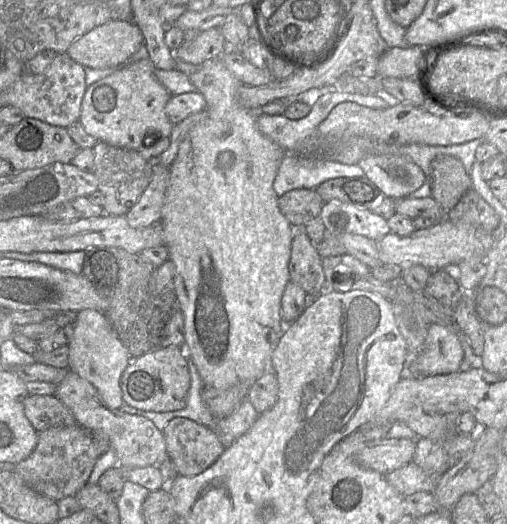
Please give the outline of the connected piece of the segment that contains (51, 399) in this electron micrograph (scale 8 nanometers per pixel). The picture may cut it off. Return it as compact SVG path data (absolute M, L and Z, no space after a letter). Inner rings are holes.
M29 395L24 400L24 413L37 432L77 425L71 411L55 395Z

